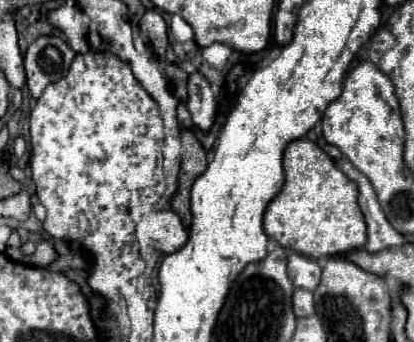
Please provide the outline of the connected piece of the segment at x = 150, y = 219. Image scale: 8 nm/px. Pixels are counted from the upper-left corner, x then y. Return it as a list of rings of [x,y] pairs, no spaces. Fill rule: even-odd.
[[[171,209],[149,213],[137,225],[139,245],[149,245],[165,255],[169,251],[179,251],[181,243],[185,243],[185,235],[189,235],[189,231],[183,227],[179,215]]]

